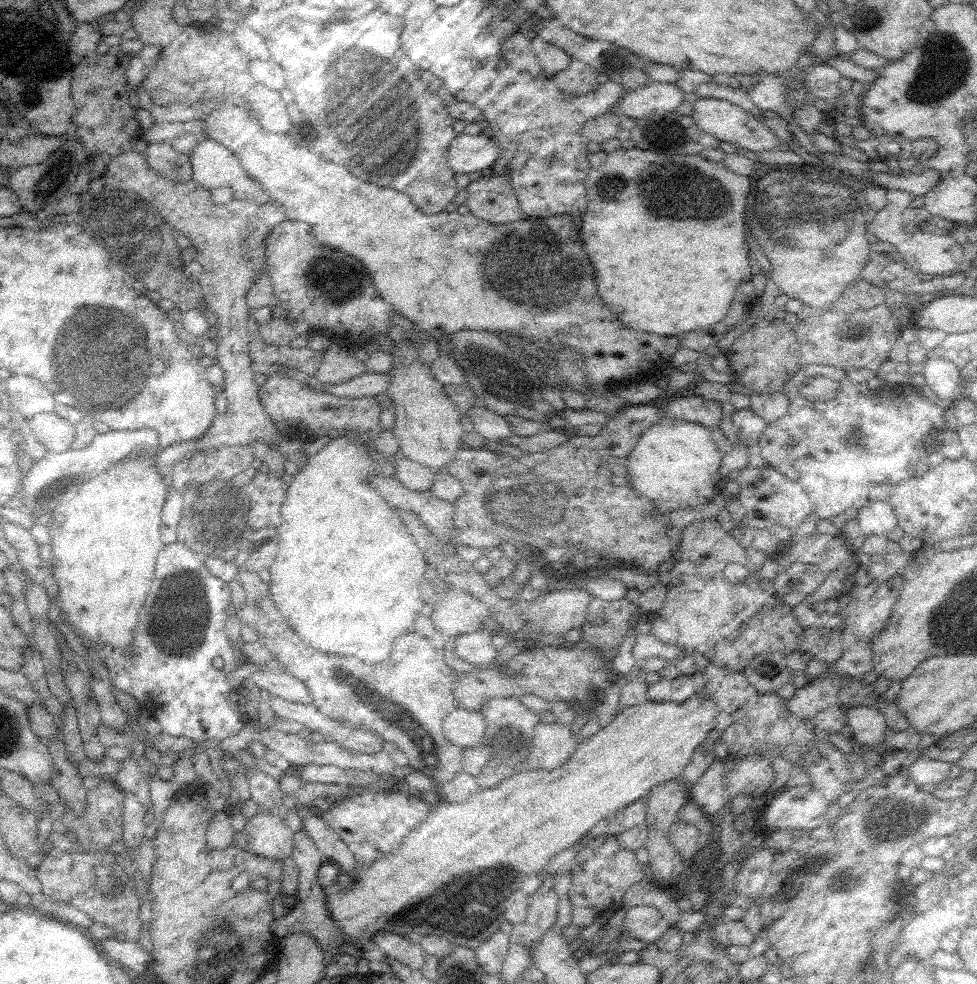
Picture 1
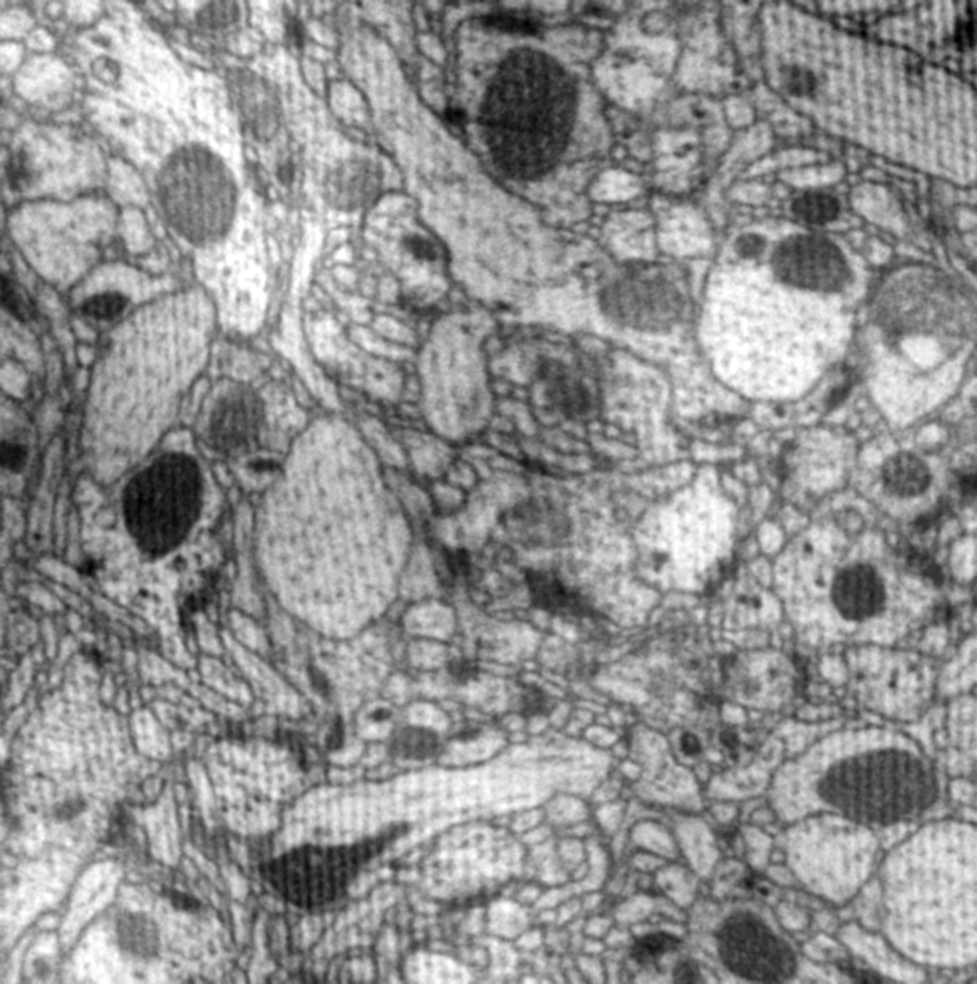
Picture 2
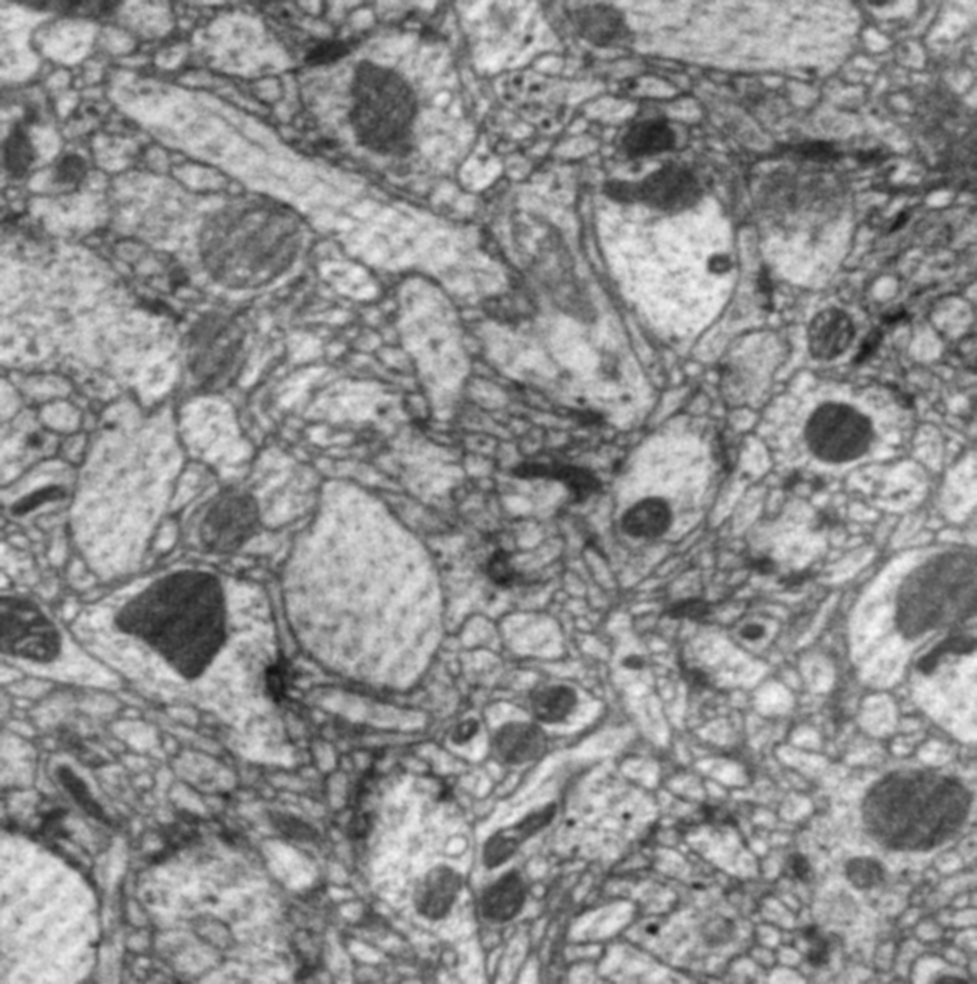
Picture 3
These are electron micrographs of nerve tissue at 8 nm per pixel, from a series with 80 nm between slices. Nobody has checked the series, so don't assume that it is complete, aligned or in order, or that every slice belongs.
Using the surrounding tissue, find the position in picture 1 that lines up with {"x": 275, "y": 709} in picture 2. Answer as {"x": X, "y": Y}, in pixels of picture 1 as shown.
{"x": 363, "y": 751}

